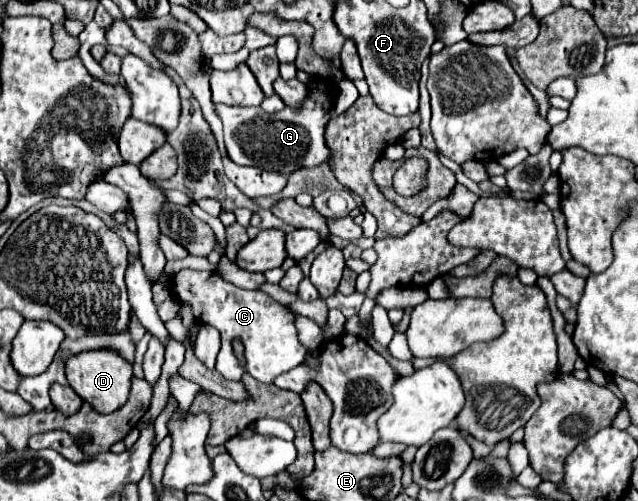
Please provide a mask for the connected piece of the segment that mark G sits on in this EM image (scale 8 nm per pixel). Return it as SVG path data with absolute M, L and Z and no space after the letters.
M315 78L309 86L309 96L303 102L301 110L285 108L283 112L265 114L259 106L225 106L213 104L217 116L223 122L225 132L225 148L229 158L241 166L257 166L261 170L275 170L283 176L289 176L297 168L317 166L329 160L329 148L323 140L325 124L329 122L329 110L333 98L337 94L337 86L333 82L325 82Z

